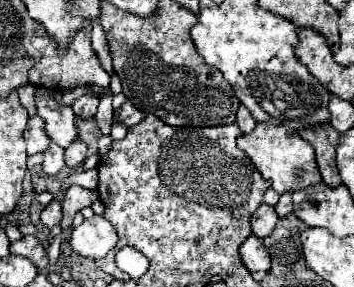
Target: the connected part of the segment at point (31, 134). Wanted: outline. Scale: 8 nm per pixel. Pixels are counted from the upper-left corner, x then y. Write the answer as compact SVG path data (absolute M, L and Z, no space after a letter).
M29 117L27 121L27 129L25 129L25 143L27 143L27 153L35 155L35 153L43 153L49 147L49 137L43 129L43 121L39 121L39 117Z

